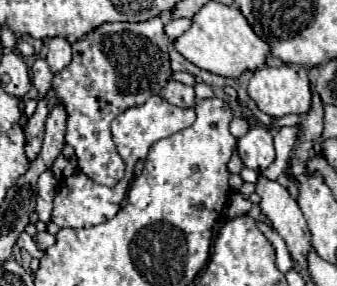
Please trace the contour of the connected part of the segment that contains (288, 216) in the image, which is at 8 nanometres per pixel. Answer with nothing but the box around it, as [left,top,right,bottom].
[255,174,311,268]

